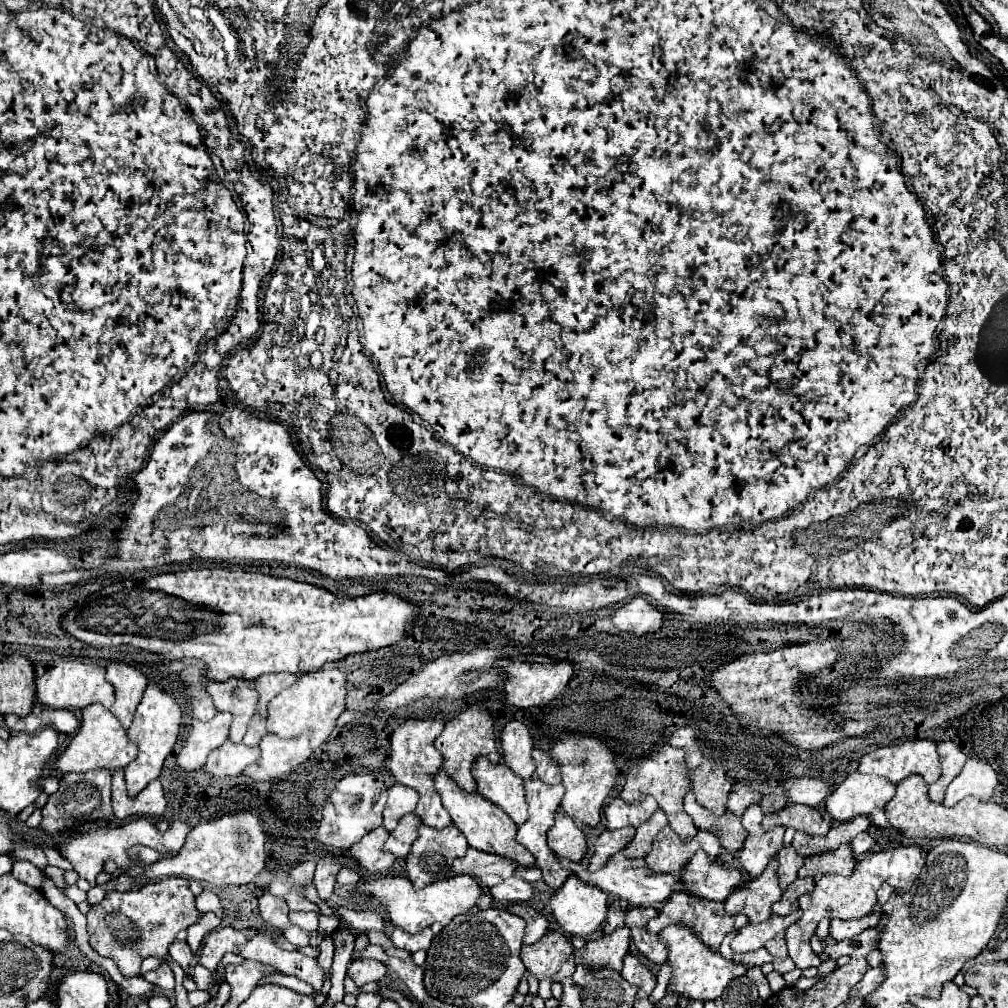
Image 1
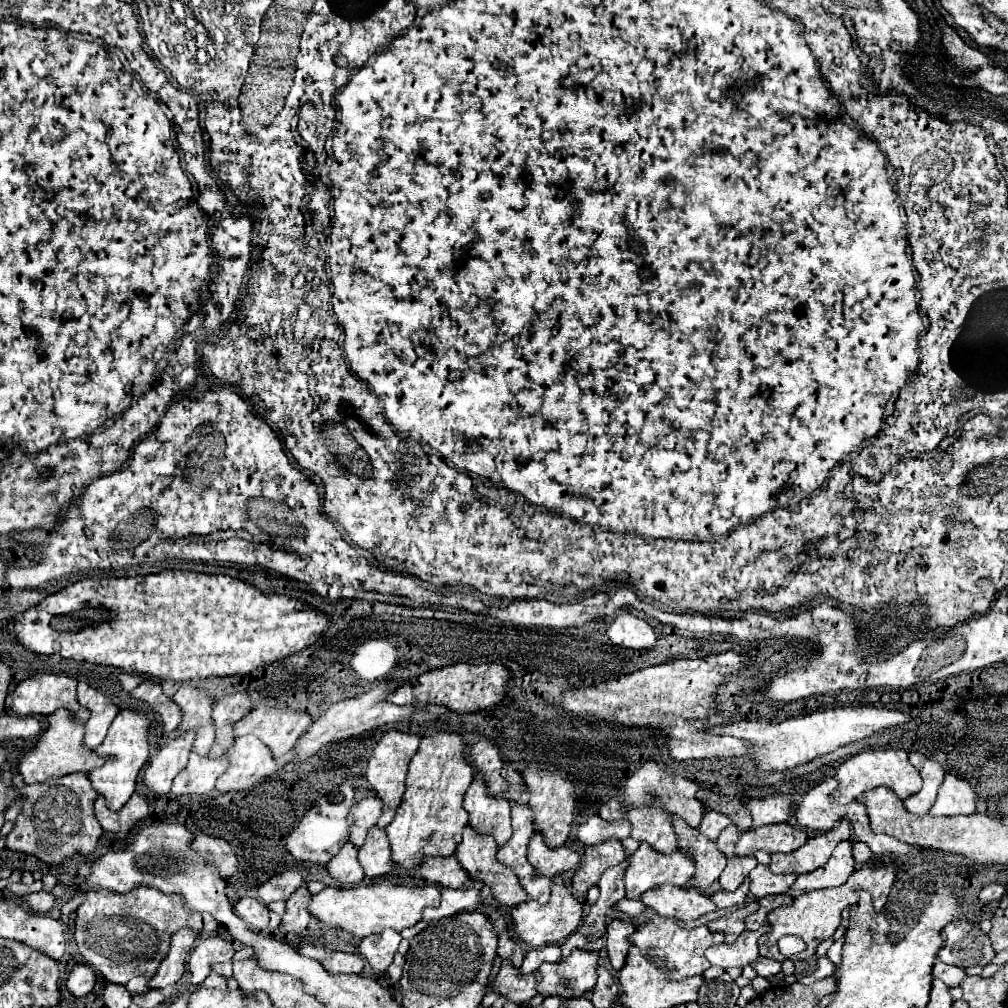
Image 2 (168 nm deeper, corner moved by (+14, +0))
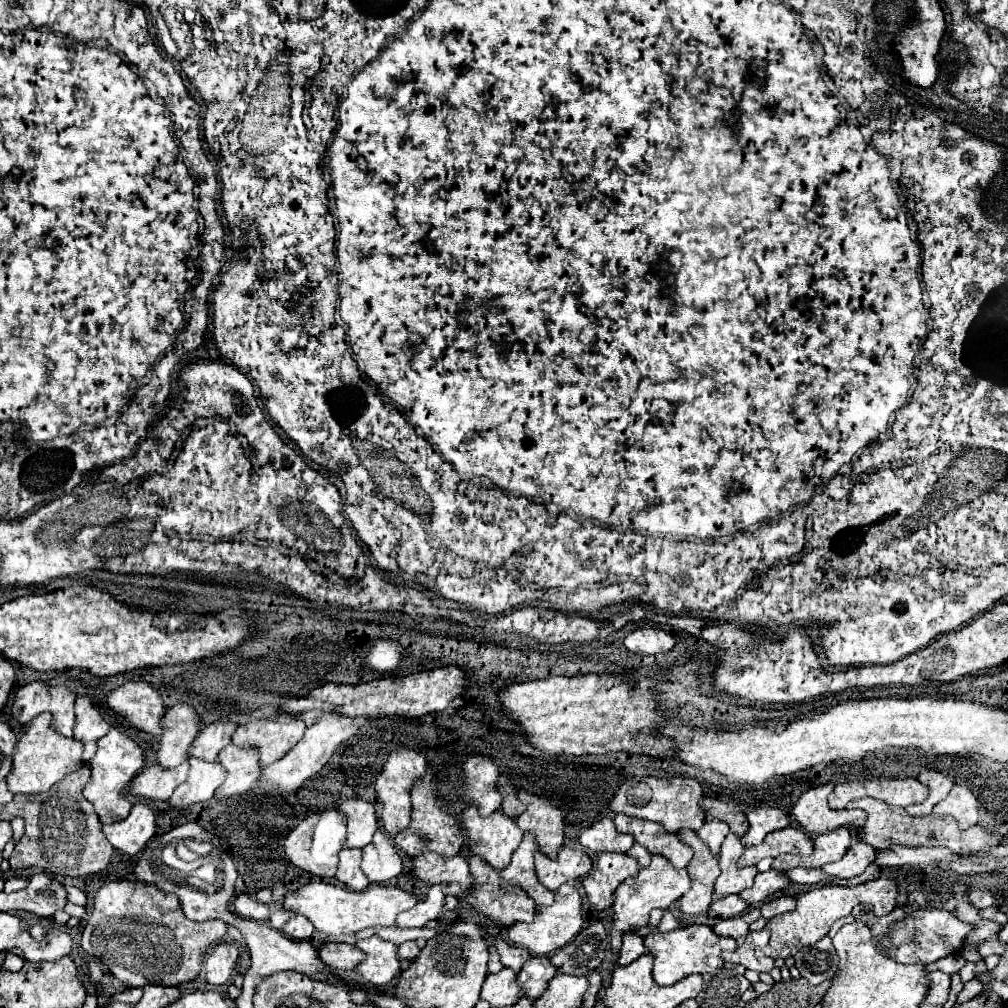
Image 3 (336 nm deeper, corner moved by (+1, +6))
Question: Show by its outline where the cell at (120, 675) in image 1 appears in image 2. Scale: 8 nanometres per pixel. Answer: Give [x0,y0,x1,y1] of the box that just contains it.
[78,680,118,750]

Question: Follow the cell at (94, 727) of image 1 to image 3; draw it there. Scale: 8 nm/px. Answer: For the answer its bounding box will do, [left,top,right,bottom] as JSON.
[7,714,85,794]

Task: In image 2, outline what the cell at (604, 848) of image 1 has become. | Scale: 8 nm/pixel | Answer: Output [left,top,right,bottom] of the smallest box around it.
[572,842,626,896]

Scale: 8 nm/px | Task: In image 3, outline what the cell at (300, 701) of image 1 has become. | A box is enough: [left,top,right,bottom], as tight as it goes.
[233,716,305,766]

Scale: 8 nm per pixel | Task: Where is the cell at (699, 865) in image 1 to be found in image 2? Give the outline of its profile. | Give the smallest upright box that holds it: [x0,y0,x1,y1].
[710,878,750,908]

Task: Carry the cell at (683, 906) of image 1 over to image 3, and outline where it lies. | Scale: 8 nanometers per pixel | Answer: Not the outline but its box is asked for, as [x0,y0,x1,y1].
[645,924,737,986]

